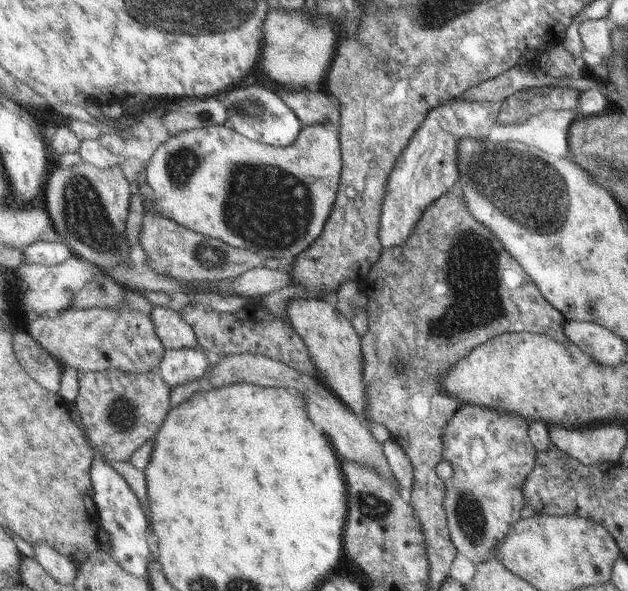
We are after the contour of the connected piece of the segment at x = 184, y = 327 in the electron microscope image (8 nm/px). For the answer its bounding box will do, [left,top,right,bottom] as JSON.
[152,305,200,350]

